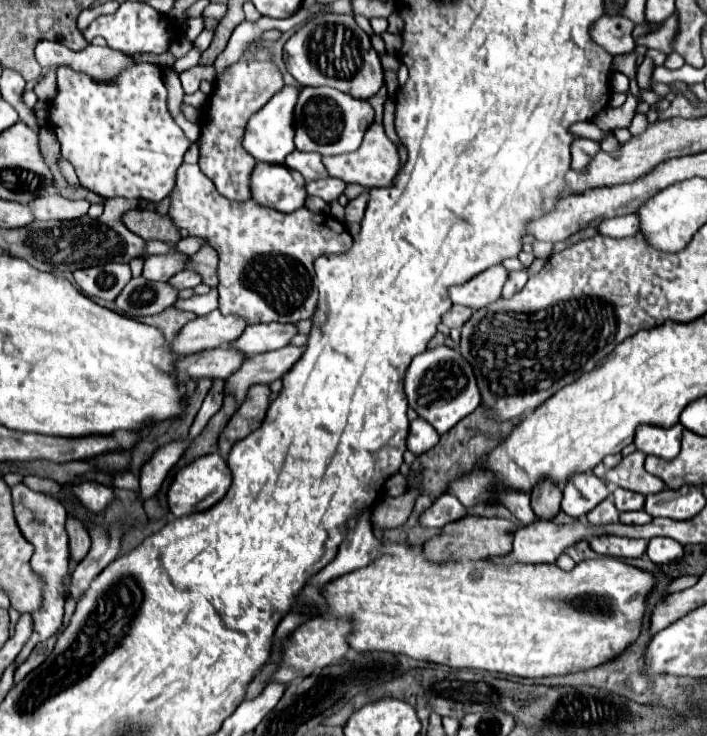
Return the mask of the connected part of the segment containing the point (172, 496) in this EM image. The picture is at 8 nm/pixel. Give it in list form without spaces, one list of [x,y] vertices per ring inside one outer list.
[[[217,453],[199,457],[199,459],[195,459],[195,463],[189,463],[175,475],[175,479],[167,491],[169,509],[175,517],[207,511],[209,507],[213,507],[217,501],[221,501],[225,497],[229,485],[231,485],[231,471]]]

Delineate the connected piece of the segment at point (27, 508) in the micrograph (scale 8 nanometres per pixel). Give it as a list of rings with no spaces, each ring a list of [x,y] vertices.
[[[23,483],[11,487],[13,491],[13,507],[15,507],[15,519],[17,525],[23,533],[23,537],[35,547],[35,553],[31,557],[31,569],[43,579],[43,603],[37,611],[31,613],[33,619],[33,633],[29,637],[29,641],[23,645],[21,653],[15,659],[15,667],[19,667],[29,653],[33,651],[33,647],[41,641],[47,641],[51,635],[55,635],[55,631],[61,627],[61,619],[63,619],[63,605],[65,605],[65,579],[67,579],[67,565],[69,565],[69,541],[67,541],[67,533],[65,533],[65,519],[67,513],[63,509],[63,505],[43,493],[31,491],[29,487],[25,487]]]

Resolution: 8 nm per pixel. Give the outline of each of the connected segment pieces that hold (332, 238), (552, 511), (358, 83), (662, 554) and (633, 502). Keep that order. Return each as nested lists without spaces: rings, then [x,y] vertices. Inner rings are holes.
[[[187,163],[177,169],[177,185],[171,193],[169,215],[177,227],[187,229],[189,235],[205,237],[219,253],[219,311],[225,315],[241,315],[249,323],[297,323],[301,319],[311,319],[319,303],[313,261],[325,253],[345,253],[353,245],[347,227],[329,213],[311,213],[305,207],[293,213],[279,213],[255,203],[255,199],[243,203],[229,201],[197,165]]]
[[[551,479],[539,481],[531,491],[531,507],[539,519],[553,519],[561,509],[561,489]]]
[[[319,13],[297,29],[285,43],[283,53],[287,71],[303,87],[329,85],[357,99],[373,97],[383,85],[383,67],[377,51],[371,47],[369,35],[355,23],[353,15]]]
[[[653,537],[647,545],[647,555],[653,563],[665,565],[683,557],[683,547],[669,537]]]
[[[615,489],[613,491],[613,503],[617,511],[639,511],[645,503],[645,497],[639,493],[631,493],[627,489]]]

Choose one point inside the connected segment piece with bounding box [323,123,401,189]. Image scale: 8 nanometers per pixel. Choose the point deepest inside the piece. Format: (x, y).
(376, 163)

